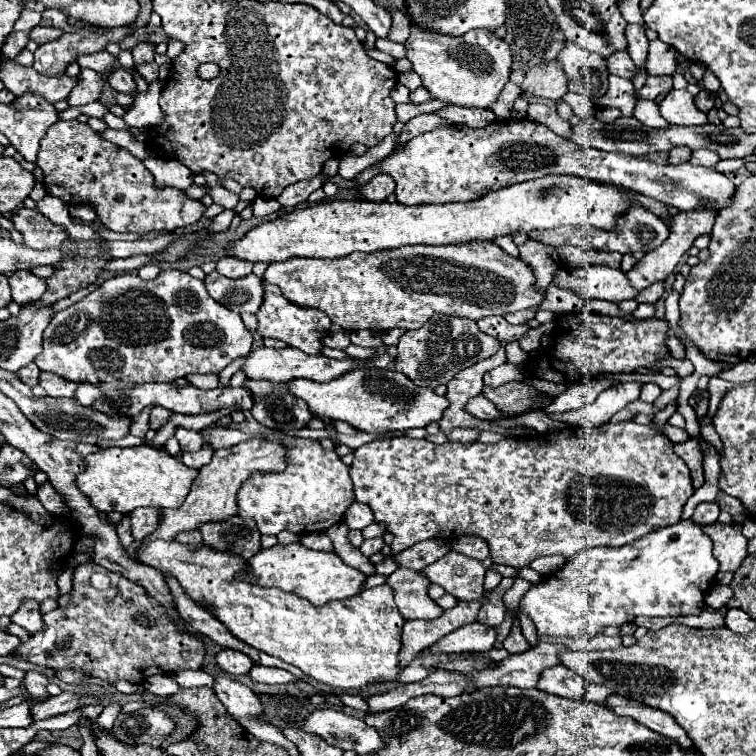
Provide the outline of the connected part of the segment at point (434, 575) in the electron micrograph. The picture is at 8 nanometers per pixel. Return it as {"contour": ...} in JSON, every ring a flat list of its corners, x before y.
{"contour":[[450,550,434,564,426,566,422,574,430,582,440,584,448,594,464,602,480,600,480,596,484,594,482,582,484,582,486,568,478,560,458,554,454,550]]}

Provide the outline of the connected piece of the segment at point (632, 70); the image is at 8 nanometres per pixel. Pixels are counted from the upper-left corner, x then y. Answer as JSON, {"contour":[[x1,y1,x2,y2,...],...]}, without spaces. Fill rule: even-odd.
{"contour":[[616,52,606,62,608,62,608,72,614,76,622,76,626,80,632,80,636,76,636,66,630,60,628,52]]}

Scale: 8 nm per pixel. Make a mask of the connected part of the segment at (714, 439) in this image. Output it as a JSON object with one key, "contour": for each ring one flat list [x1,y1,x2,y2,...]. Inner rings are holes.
{"contour":[[701,426,701,436,709,442,711,445,713,445,718,454,721,456,721,451,723,448,722,441,719,437,719,435,716,433,714,426]]}

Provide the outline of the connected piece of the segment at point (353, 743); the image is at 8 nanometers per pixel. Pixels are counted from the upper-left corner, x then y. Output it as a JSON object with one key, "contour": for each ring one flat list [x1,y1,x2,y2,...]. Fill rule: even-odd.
{"contour":[[330,708,312,712,304,720,300,720,300,726,342,750,356,750,358,754,378,754,382,748,386,748,386,742,376,728,364,724,364,720,360,718,352,718]]}

